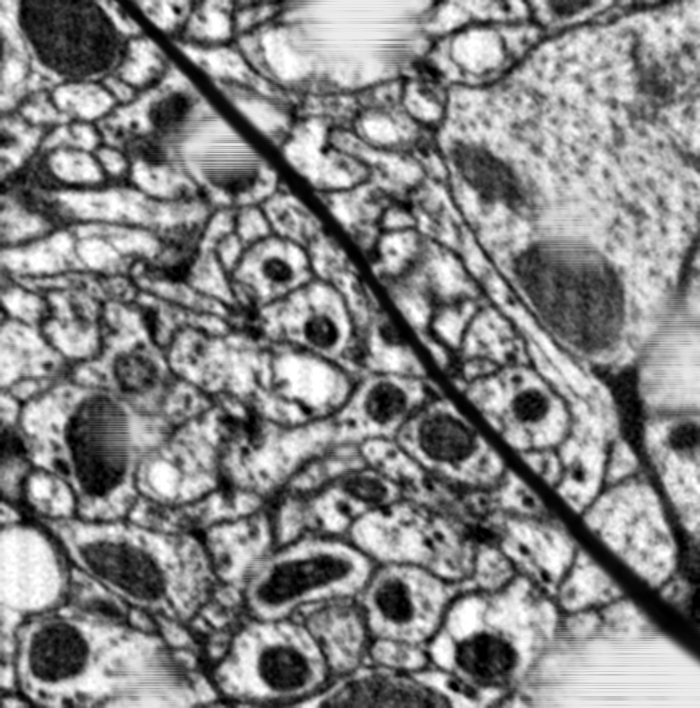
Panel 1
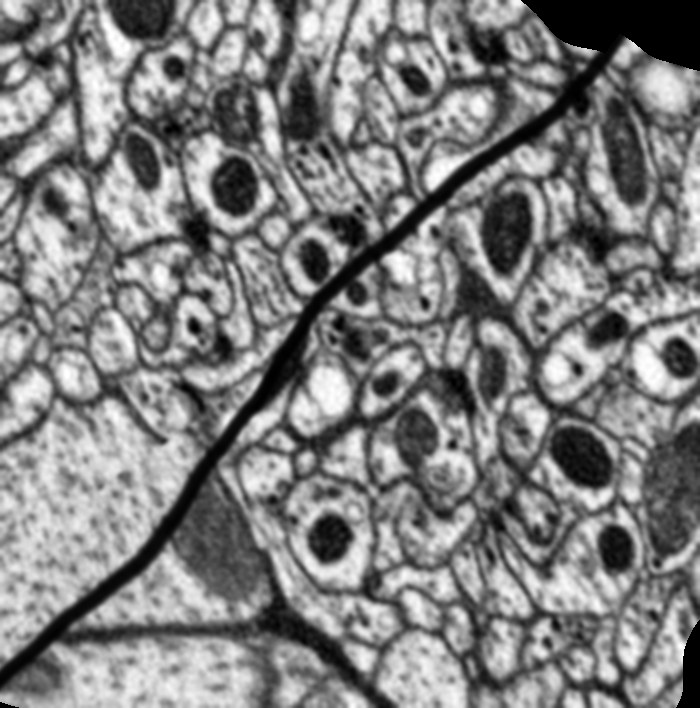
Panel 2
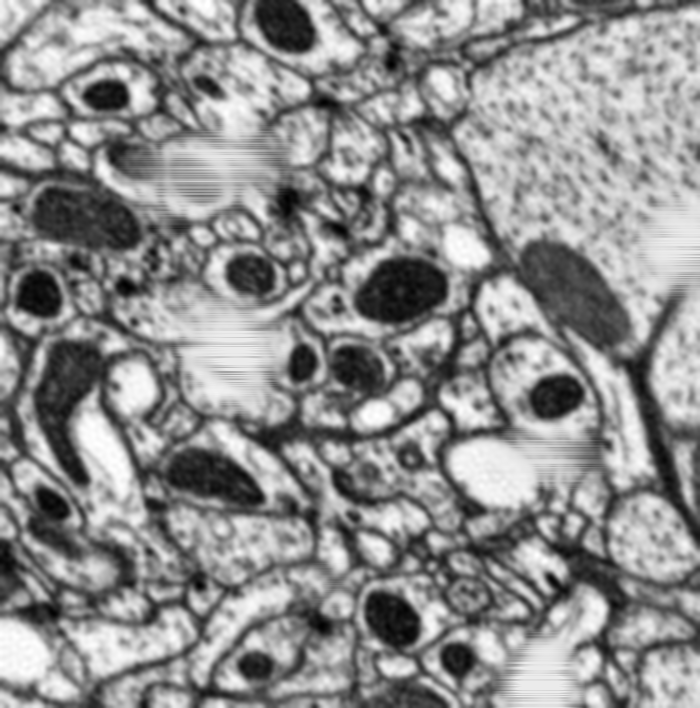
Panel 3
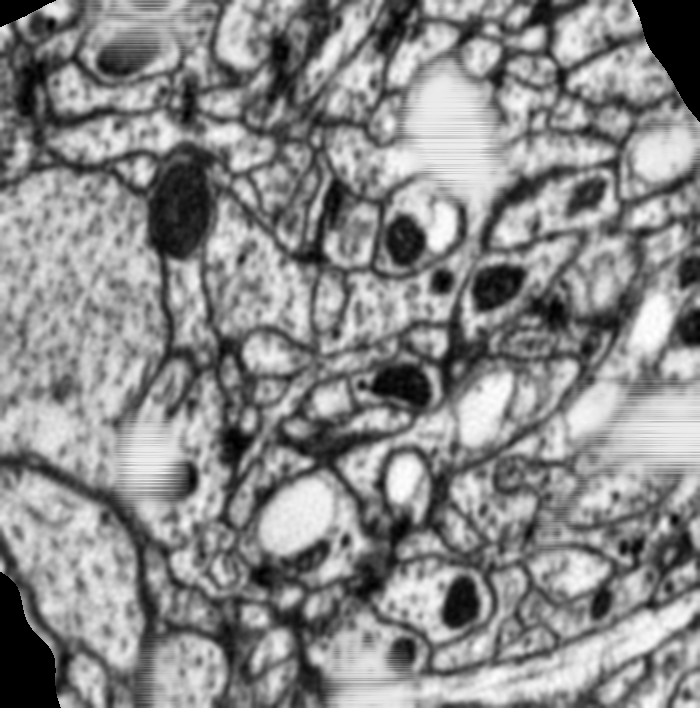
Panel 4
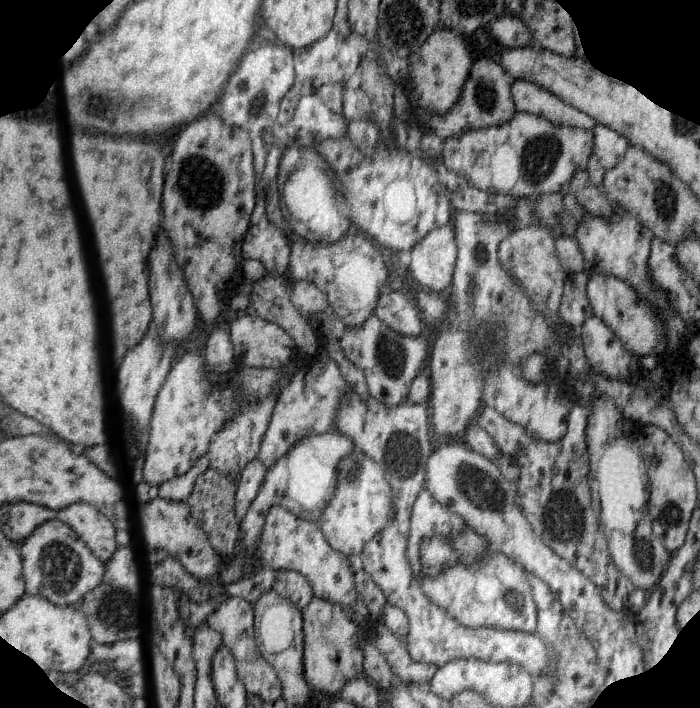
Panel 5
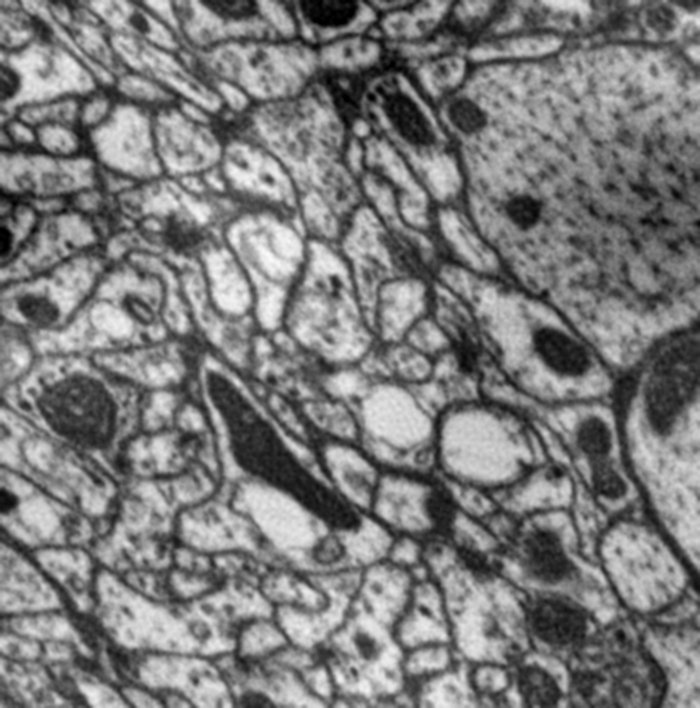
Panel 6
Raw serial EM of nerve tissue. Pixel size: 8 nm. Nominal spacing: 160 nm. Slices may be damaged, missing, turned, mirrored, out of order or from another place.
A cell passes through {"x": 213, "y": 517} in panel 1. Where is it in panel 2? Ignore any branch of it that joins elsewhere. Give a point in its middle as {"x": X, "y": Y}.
{"x": 561, "y": 194}

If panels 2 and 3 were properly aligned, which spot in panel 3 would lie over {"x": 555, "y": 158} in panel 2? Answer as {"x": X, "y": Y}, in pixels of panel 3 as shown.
{"x": 117, "y": 499}

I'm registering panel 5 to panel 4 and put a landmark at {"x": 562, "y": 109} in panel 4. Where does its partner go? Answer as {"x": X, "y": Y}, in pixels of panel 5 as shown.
{"x": 459, "y": 657}

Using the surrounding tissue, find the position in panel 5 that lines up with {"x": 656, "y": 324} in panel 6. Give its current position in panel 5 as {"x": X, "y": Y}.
{"x": 105, "y": 146}

